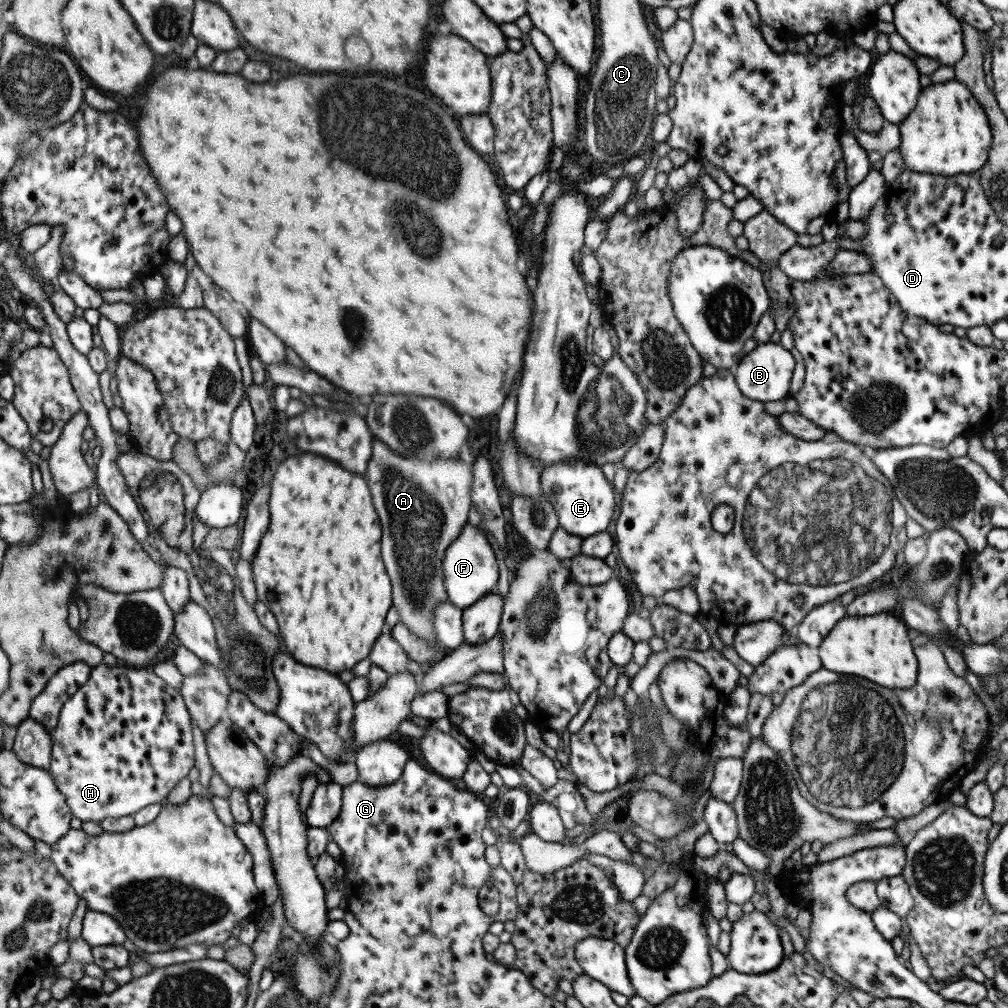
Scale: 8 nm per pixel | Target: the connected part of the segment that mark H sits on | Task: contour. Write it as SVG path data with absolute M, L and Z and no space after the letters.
M104 663L91 667L89 678L63 703L58 714L56 727L50 732L51 750L48 773L56 789L63 795L65 805L71 816L81 822L101 822L103 819L118 819L121 816L133 815L137 810L149 804L160 803L167 793L193 768L193 742L191 741L190 714L182 696L177 689L162 682L149 670L130 667L106 666Z

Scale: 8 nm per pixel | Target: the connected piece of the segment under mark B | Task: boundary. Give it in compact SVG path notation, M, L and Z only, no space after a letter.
M773 340L764 343L756 343L754 348L743 355L732 368L734 381L739 392L759 402L779 401L789 396L789 380L794 369L794 358L788 350L781 347Z

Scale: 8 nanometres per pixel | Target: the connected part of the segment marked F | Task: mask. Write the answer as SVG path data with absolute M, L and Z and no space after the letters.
M466 523L461 528L461 534L443 552L443 582L447 601L459 610L471 607L479 598L489 594L496 584L498 565L485 533Z

